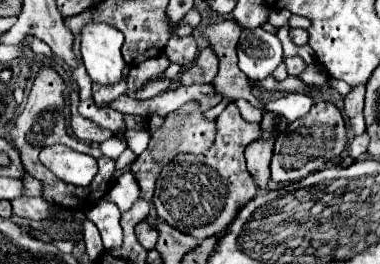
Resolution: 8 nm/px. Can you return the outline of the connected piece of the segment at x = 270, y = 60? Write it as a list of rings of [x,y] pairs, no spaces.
[[[260,27],[242,31],[238,43],[238,67],[250,81],[268,77],[282,59],[282,45],[274,33]]]

